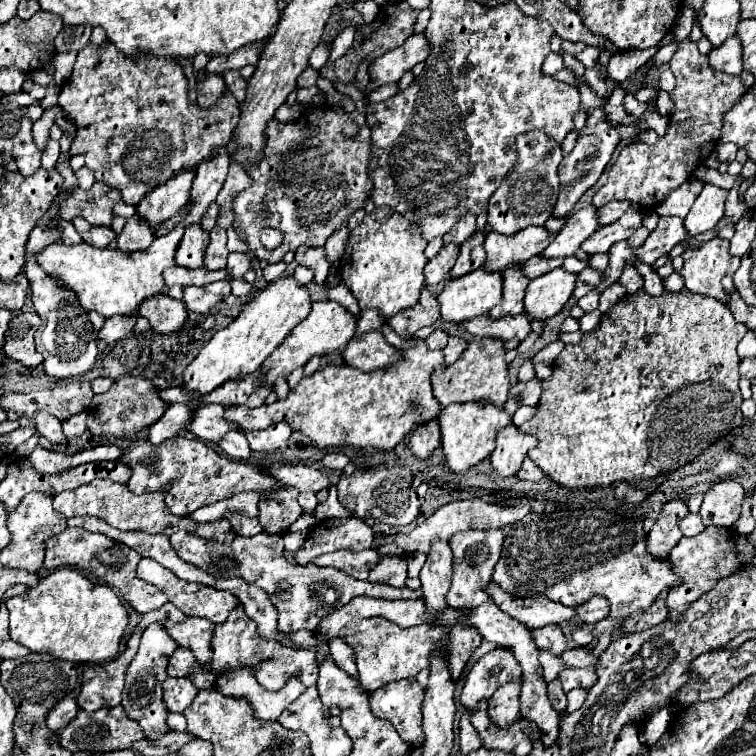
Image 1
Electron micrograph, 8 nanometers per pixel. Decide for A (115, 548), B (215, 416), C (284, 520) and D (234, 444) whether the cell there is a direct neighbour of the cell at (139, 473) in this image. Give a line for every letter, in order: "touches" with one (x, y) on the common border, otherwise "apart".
A: apart
B: touches (197, 438)
C: touches (271, 492)
D: touches (235, 459)

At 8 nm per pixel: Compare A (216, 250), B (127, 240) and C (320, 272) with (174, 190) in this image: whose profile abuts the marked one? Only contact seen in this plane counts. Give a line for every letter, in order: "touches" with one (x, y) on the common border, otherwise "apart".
A: apart
B: touches (145, 221)
C: apart

